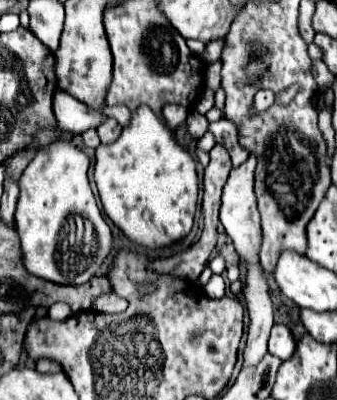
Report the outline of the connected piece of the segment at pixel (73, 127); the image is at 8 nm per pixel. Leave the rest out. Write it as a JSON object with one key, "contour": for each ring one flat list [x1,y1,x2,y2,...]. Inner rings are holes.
{"contour":[[59,90,53,96,53,114,57,118,59,128,71,134,81,134,89,128,97,128,105,120,105,116,97,110,71,98,71,94]]}

